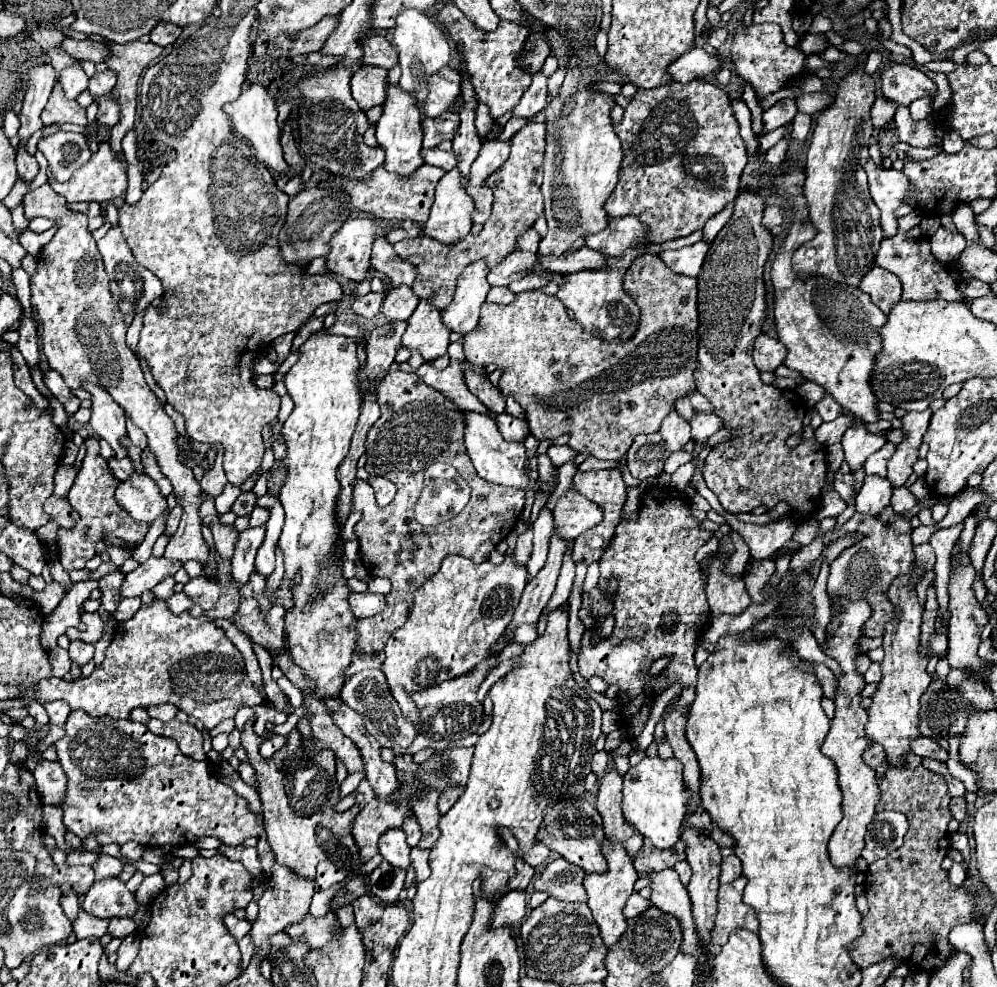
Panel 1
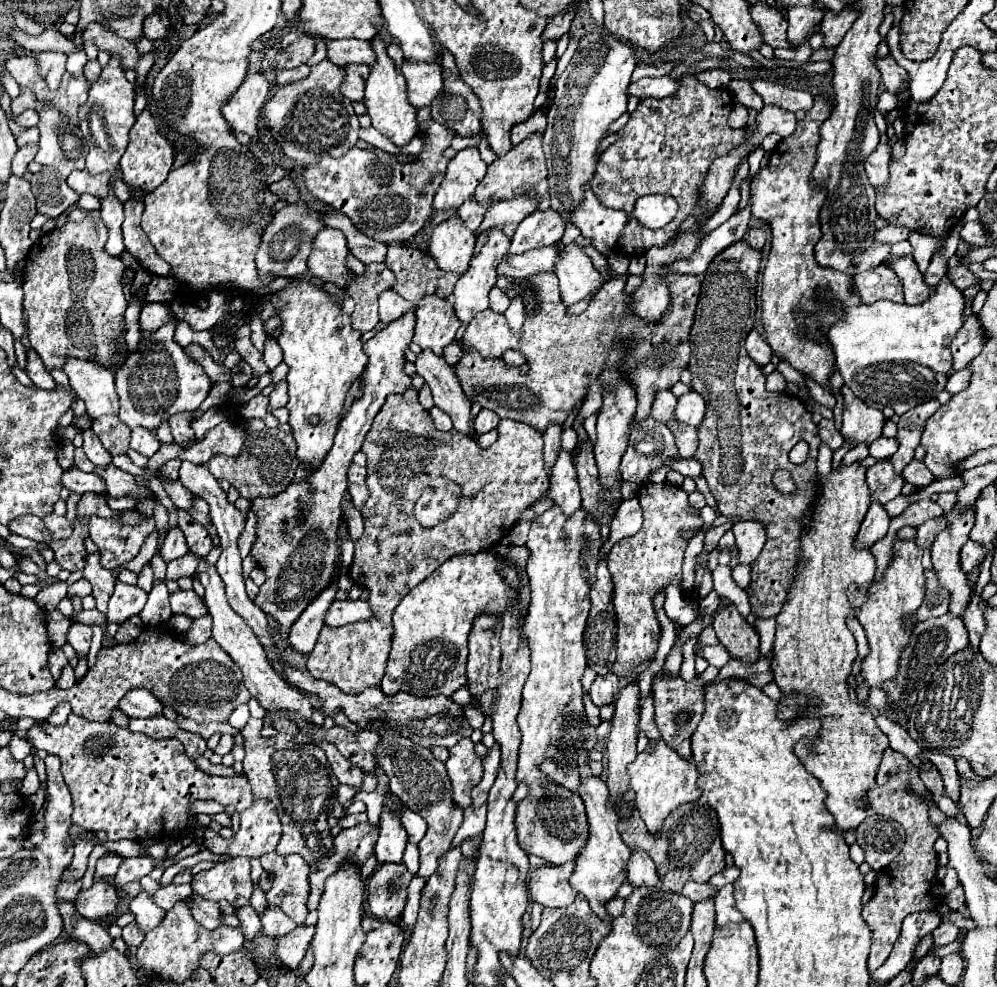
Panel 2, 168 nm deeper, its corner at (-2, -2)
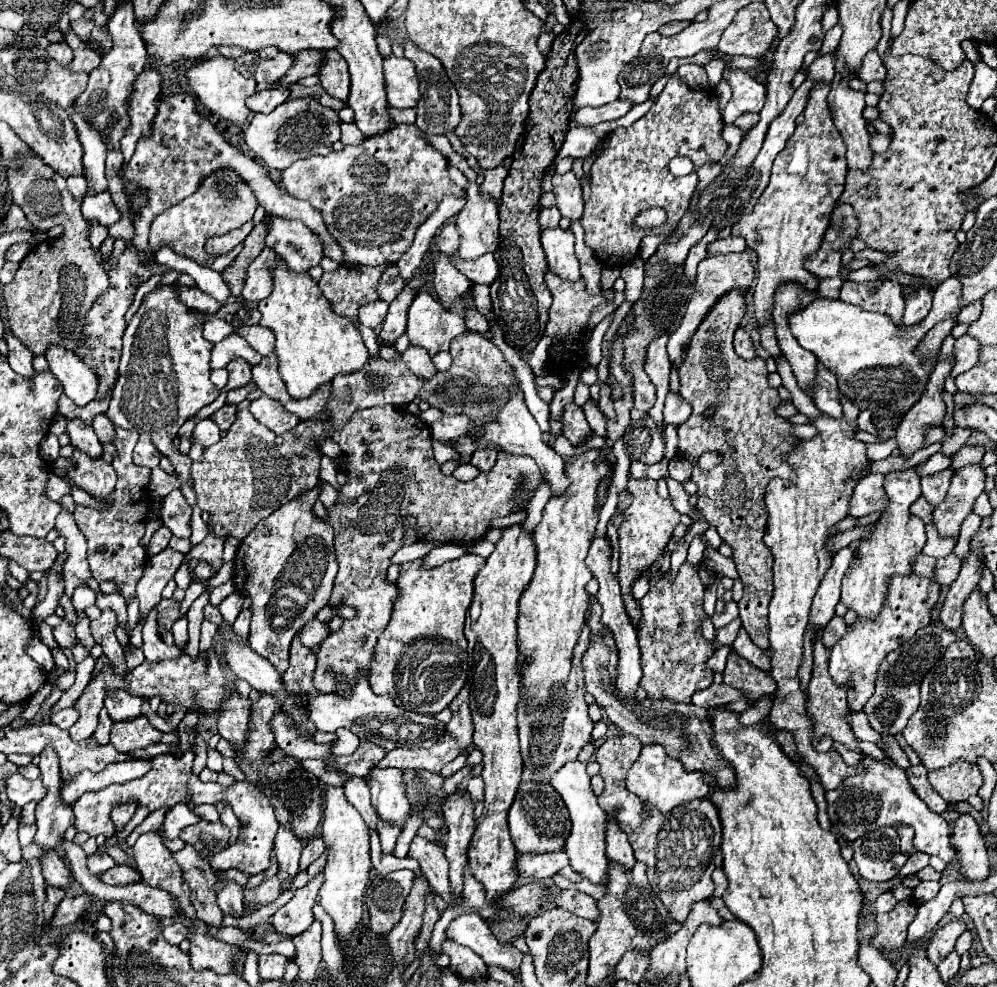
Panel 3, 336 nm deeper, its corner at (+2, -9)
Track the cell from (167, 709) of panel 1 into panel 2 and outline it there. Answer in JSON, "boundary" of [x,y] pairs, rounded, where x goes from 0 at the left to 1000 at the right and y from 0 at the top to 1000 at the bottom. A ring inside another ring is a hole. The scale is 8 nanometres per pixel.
{"boundary":[[[131,698],[131,702],[127,702],[127,706],[123,706],[117,716],[125,724],[141,726],[141,728],[161,724],[163,720],[163,714],[159,714],[159,710],[155,710],[155,706],[151,706],[147,698]]]}

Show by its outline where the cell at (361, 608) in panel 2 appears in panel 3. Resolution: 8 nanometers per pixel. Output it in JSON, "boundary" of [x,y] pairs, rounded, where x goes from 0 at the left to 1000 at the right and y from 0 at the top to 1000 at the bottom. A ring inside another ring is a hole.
{"boundary":[[[320,626],[310,628],[310,630],[304,634],[304,638],[300,640],[304,652],[310,655],[310,657],[314,657],[314,655],[318,655],[320,650],[324,650],[330,642],[332,642],[330,632],[328,632],[328,630],[322,630]]]}

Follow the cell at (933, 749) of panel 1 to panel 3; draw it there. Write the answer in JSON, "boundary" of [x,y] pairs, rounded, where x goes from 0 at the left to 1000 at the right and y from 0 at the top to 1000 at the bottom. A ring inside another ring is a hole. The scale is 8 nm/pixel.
{"boundary":[[[858,721],[854,725],[854,738],[858,742],[858,746],[862,746],[862,750],[870,750],[870,752],[878,752],[884,754],[884,744],[880,744],[874,734],[870,734],[870,723],[866,721]]]}

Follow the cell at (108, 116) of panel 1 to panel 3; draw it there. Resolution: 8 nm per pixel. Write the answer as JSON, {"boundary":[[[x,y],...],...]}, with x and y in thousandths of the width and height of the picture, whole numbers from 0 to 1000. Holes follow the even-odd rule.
{"boundary":[[[121,4],[117,12],[109,18],[107,22],[111,39],[113,39],[113,49],[103,57],[101,65],[89,75],[89,83],[85,93],[77,99],[77,113],[83,113],[95,130],[99,130],[99,136],[105,142],[105,148],[111,148],[113,152],[119,154],[119,142],[123,140],[123,134],[127,132],[129,118],[129,99],[131,99],[131,87],[135,79],[145,71],[147,63],[147,47],[143,45],[143,39],[139,36],[139,22],[133,16],[133,4]],[[117,116],[117,122],[113,124],[113,118]]]}

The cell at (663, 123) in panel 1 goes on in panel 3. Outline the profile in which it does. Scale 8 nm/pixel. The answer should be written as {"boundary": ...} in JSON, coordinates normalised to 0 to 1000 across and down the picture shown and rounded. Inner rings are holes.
{"boundary":[[[673,77],[665,93],[661,95],[659,103],[647,118],[643,118],[631,130],[619,130],[607,140],[607,154],[603,154],[593,168],[593,201],[587,205],[587,217],[583,221],[583,229],[587,231],[587,245],[595,251],[603,267],[625,272],[639,259],[641,245],[649,237],[653,237],[651,233],[639,233],[633,229],[641,213],[647,213],[651,209],[667,211],[669,225],[663,231],[663,235],[673,235],[681,227],[685,215],[691,211],[693,199],[701,186],[701,178],[699,174],[693,174],[691,178],[677,180],[671,174],[669,166],[675,158],[691,158],[697,170],[723,162],[731,150],[723,134],[725,134],[725,122],[723,122],[723,111],[721,111],[721,99],[711,93],[693,91],[681,77]]]}

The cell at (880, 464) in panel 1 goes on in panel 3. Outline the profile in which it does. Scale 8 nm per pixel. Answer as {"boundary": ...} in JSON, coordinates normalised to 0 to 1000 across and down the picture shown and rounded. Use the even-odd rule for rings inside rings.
{"boundary":[[[870,480],[866,482],[856,498],[852,519],[858,525],[870,523],[874,519],[884,519],[884,515],[890,515],[890,498],[886,494],[888,480]]]}

